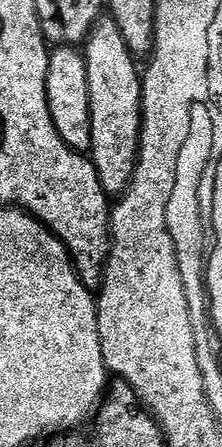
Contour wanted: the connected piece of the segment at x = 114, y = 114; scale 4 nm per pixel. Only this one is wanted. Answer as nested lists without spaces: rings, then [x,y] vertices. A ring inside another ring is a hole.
[[[103,16],[95,23],[84,44],[84,54],[88,65],[88,93],[92,101],[92,145],[88,155],[94,161],[94,168],[100,177],[100,185],[107,196],[125,195],[134,180],[134,170],[138,164],[138,150],[142,140],[142,75],[137,67],[136,56],[128,49],[119,26],[110,16]]]

